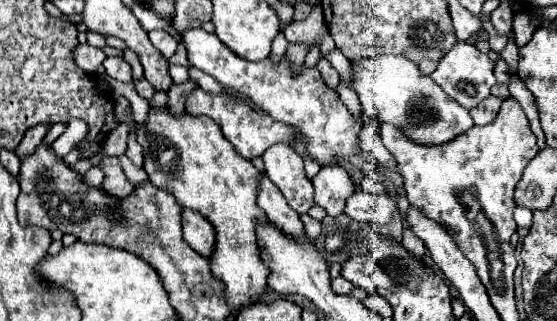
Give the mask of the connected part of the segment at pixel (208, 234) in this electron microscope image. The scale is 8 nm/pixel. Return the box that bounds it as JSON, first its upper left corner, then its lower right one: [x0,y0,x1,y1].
[182,209,216,257]

